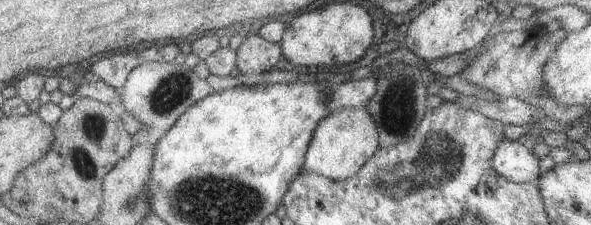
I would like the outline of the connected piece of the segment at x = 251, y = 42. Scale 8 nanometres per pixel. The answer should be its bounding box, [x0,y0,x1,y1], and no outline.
[237,30,281,73]

